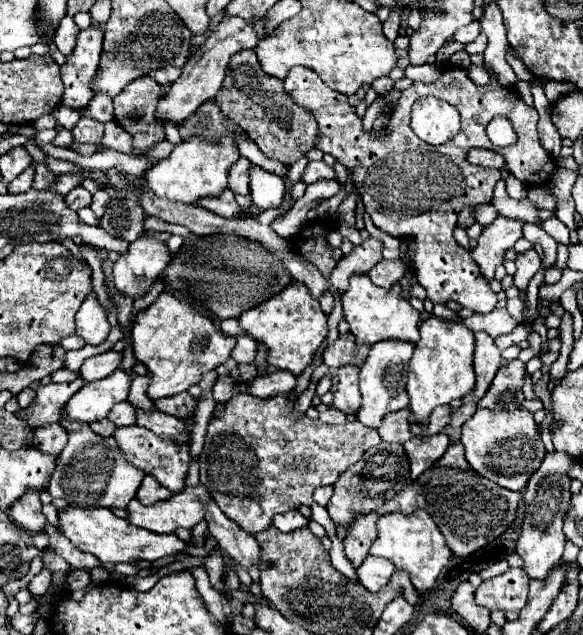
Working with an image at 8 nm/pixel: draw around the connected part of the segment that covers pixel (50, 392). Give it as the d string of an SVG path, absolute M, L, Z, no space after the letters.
M76 378L74 382L64 382L64 384L48 384L40 386L34 402L26 410L18 410L16 416L26 420L28 426L44 426L58 422L64 416L66 402L84 386L86 382L82 378Z

